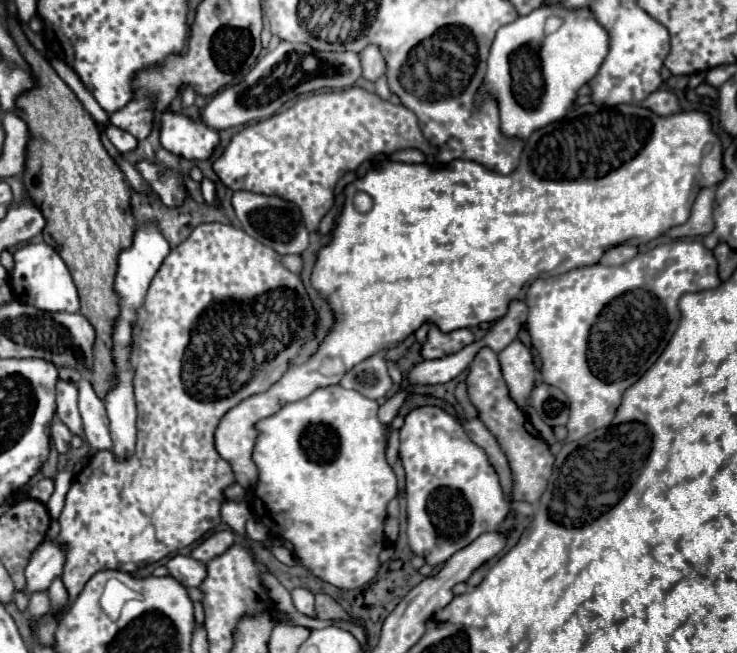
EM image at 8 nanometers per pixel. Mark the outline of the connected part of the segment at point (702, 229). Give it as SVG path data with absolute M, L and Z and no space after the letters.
M701 189L693 203L689 221L685 225L673 227L667 235L671 239L709 235L713 231L713 201L715 201L715 189Z

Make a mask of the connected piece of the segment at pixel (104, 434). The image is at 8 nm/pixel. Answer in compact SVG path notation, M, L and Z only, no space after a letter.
M79 381L79 411L83 417L83 429L85 439L89 443L89 453L85 455L85 461L93 457L93 453L111 449L111 437L109 437L109 419L105 411L105 403L95 395L89 381Z

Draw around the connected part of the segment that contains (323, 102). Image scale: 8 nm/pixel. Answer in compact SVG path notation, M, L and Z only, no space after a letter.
M351 87L341 93L319 93L309 99L297 101L293 107L275 113L269 119L247 125L239 133L235 133L223 153L213 161L213 171L221 179L221 183L231 191L253 191L261 195L285 197L285 201L293 201L303 215L305 227L309 233L319 229L319 221L331 209L335 201L335 185L347 173L355 171L359 165L377 155L391 155L403 149L419 149L425 155L437 155L437 147L433 147L421 133L417 125L417 117L405 105L395 105L377 97L377 93L365 91L361 87Z

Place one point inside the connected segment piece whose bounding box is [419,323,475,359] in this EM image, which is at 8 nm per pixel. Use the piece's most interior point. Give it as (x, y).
(438, 344)

